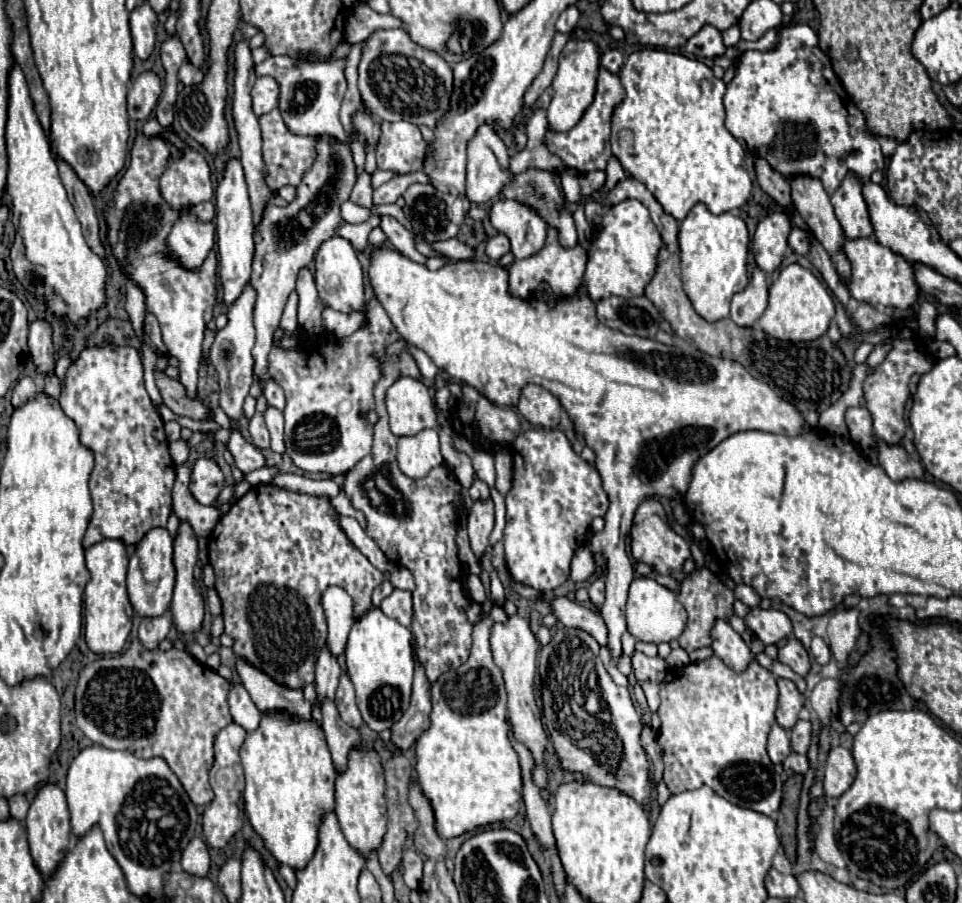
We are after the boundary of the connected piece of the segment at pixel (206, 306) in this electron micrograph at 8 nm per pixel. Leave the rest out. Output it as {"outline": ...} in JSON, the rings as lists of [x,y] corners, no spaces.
{"outline":[[[137,135],[131,149],[131,163],[119,181],[113,203],[105,211],[105,217],[113,255],[119,259],[129,277],[143,289],[147,309],[159,319],[167,353],[179,361],[179,383],[185,387],[187,397],[197,397],[203,331],[213,317],[213,305],[217,301],[217,257],[211,253],[199,271],[187,271],[165,255],[165,239],[173,221],[177,219],[177,213],[163,201],[159,193],[159,177],[173,153],[173,147],[161,137],[145,139],[143,135]]]}

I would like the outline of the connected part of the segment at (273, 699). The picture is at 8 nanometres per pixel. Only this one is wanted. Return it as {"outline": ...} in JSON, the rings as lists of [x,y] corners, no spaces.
{"outline":[[[237,659],[237,673],[261,713],[263,709],[287,709],[287,713],[295,713],[295,717],[311,721],[311,703],[303,697],[301,689],[293,691],[277,685],[265,673],[243,659]]]}

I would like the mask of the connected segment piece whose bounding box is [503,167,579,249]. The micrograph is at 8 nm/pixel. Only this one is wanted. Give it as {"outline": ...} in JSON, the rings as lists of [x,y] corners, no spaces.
{"outline":[[[533,167],[531,169],[525,169],[523,173],[519,173],[519,175],[513,177],[511,185],[505,185],[503,187],[503,195],[507,199],[519,201],[521,205],[527,205],[529,209],[533,209],[547,223],[547,227],[557,229],[557,233],[559,233],[559,245],[563,245],[565,249],[573,249],[579,243],[577,241],[577,229],[575,229],[573,213],[567,209],[563,191],[557,185],[553,173],[547,173],[547,171],[541,171],[541,169],[533,169]]]}

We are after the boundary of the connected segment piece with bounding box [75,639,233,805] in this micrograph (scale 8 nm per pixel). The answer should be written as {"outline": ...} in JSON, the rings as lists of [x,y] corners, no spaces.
{"outline":[[[135,639],[123,655],[99,657],[87,665],[75,691],[77,727],[97,745],[131,749],[137,757],[163,757],[195,805],[213,799],[209,769],[215,761],[215,733],[233,721],[227,705],[231,683],[201,667],[185,649],[145,651]]]}

